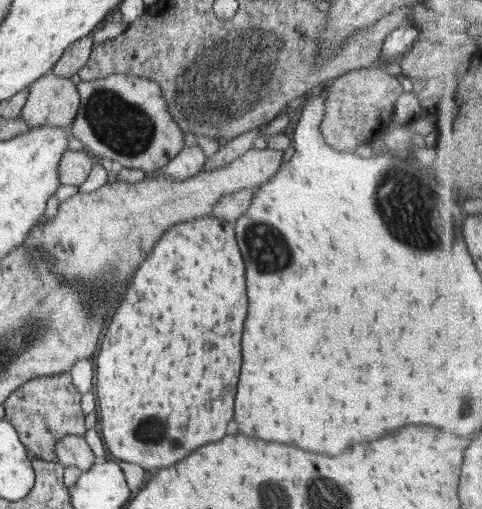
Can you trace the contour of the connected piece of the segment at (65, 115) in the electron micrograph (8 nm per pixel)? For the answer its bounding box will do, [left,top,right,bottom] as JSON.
[21,72,80,132]

